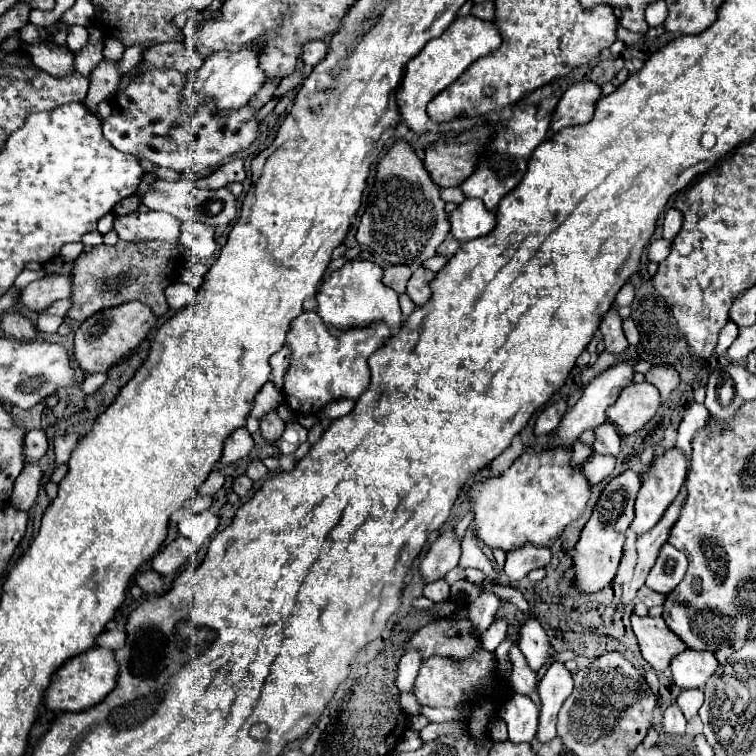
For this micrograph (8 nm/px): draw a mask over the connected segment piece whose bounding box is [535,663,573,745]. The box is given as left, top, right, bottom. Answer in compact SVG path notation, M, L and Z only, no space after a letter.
M553 663L545 677L537 683L541 709L539 709L539 729L535 735L537 743L547 743L555 739L555 725L557 725L557 713L563 705L563 701L573 691L573 677L565 669L563 663Z

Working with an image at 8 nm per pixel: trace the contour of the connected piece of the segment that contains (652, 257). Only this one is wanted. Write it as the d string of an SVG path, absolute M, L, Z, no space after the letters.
M657 239L657 241L653 241L651 245L649 245L649 251L647 251L647 257L649 257L649 261L653 261L653 263L661 263L667 255L669 255L669 241L665 241L665 239Z

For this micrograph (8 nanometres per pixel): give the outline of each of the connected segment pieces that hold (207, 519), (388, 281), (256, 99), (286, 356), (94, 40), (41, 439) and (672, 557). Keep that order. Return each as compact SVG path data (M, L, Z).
M203 511L203 513L195 513L195 515L187 513L179 521L179 531L183 535L187 535L189 539L193 539L197 545L203 545L203 541L215 533L217 525L219 525L219 519L211 511Z
M391 265L383 269L383 283L397 293L405 293L409 277L411 277L411 269L405 265Z
M271 79L271 81L267 81L264 86L249 101L250 108L262 108L271 99L279 83L279 79Z
M287 345L281 351L277 351L273 359L269 359L271 367L273 367L273 381L277 383L279 389L283 385L283 377L285 377L285 371L289 367L289 359L291 359L291 349Z
M89 27L89 45L85 49L81 49L79 53L75 53L75 71L79 75L83 75L85 79L91 77L91 71L103 59L103 55L101 55L101 51L103 51L101 39L103 39L101 31L97 31L95 27Z
M33 429L25 435L25 463L33 463L37 459L41 459L47 451L47 437L41 429Z
M665 543L659 551L655 565L651 567L651 573L645 581L645 585L657 593L669 595L677 587L677 583L683 579L685 571L687 571L685 553L677 551L673 545Z

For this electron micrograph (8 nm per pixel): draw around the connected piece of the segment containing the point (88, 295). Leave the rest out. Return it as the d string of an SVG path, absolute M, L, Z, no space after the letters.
M119 241L113 247L97 245L89 253L81 253L75 261L71 273L71 299L73 307L67 313L69 321L81 323L95 315L97 311L117 307L129 301L141 301L151 307L157 317L167 313L167 301L163 289L175 279L177 267L181 265L183 253L179 251L181 243L125 243Z

